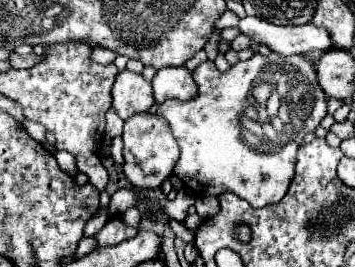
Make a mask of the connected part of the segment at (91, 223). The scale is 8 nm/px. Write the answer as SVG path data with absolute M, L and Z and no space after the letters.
M102 208L96 216L92 216L84 228L84 236L94 236L108 222L108 208Z

